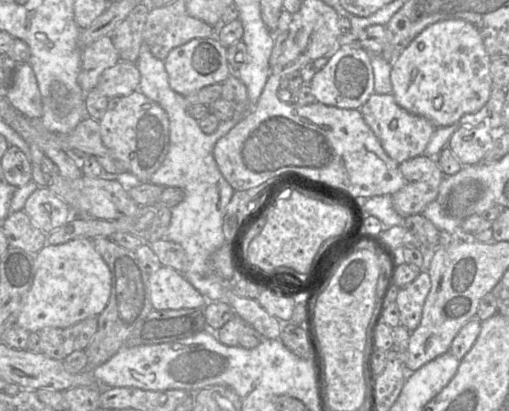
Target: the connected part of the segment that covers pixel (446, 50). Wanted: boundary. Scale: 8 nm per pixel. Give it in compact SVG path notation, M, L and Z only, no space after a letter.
M461 19L439 21L416 36L393 63L392 94L409 113L428 119L436 128L449 126L488 102L493 88L491 62L480 33L471 23Z

